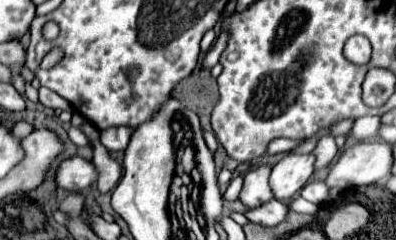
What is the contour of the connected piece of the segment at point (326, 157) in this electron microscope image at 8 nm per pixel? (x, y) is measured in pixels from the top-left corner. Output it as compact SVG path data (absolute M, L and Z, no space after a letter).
M322 137L316 143L314 157L316 157L316 169L326 169L338 155L338 147L334 143L334 137Z

